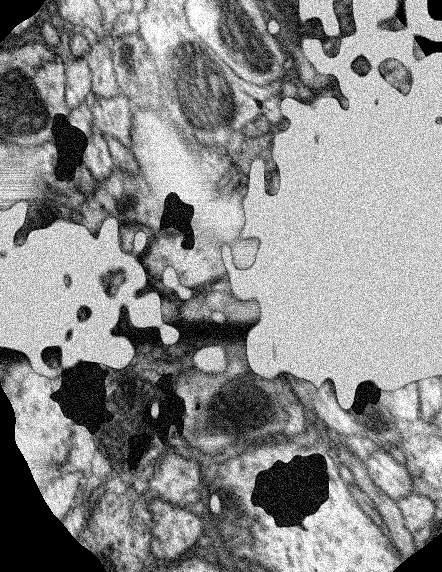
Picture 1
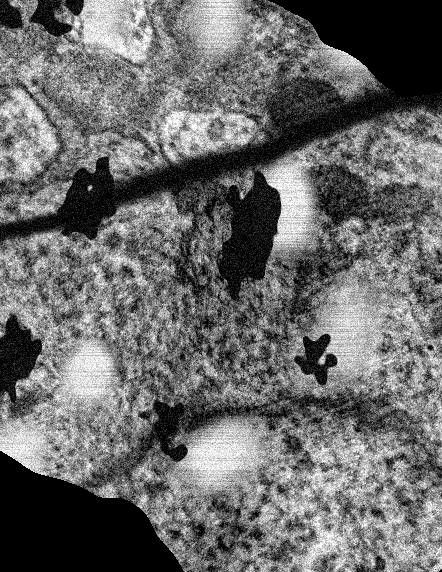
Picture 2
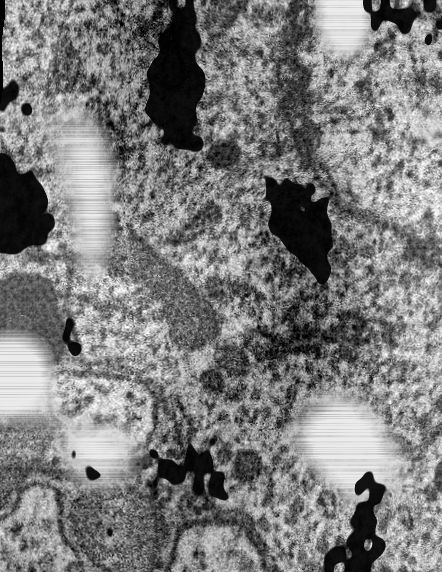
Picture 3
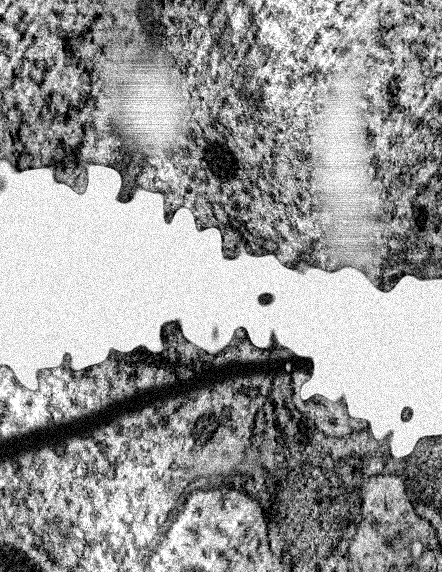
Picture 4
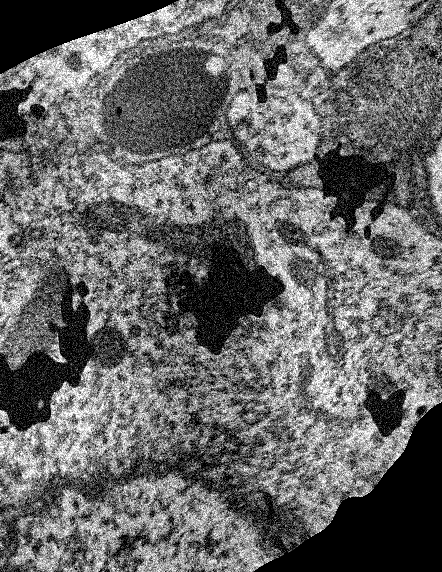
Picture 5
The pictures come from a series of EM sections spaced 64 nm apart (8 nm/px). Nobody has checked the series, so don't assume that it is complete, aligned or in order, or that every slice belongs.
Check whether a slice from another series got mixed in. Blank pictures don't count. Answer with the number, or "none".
1

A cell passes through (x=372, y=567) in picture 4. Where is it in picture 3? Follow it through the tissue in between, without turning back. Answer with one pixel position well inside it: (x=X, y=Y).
(x=28, y=560)

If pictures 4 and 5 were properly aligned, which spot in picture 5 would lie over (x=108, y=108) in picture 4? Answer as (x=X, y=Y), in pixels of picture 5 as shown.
(x=113, y=484)

